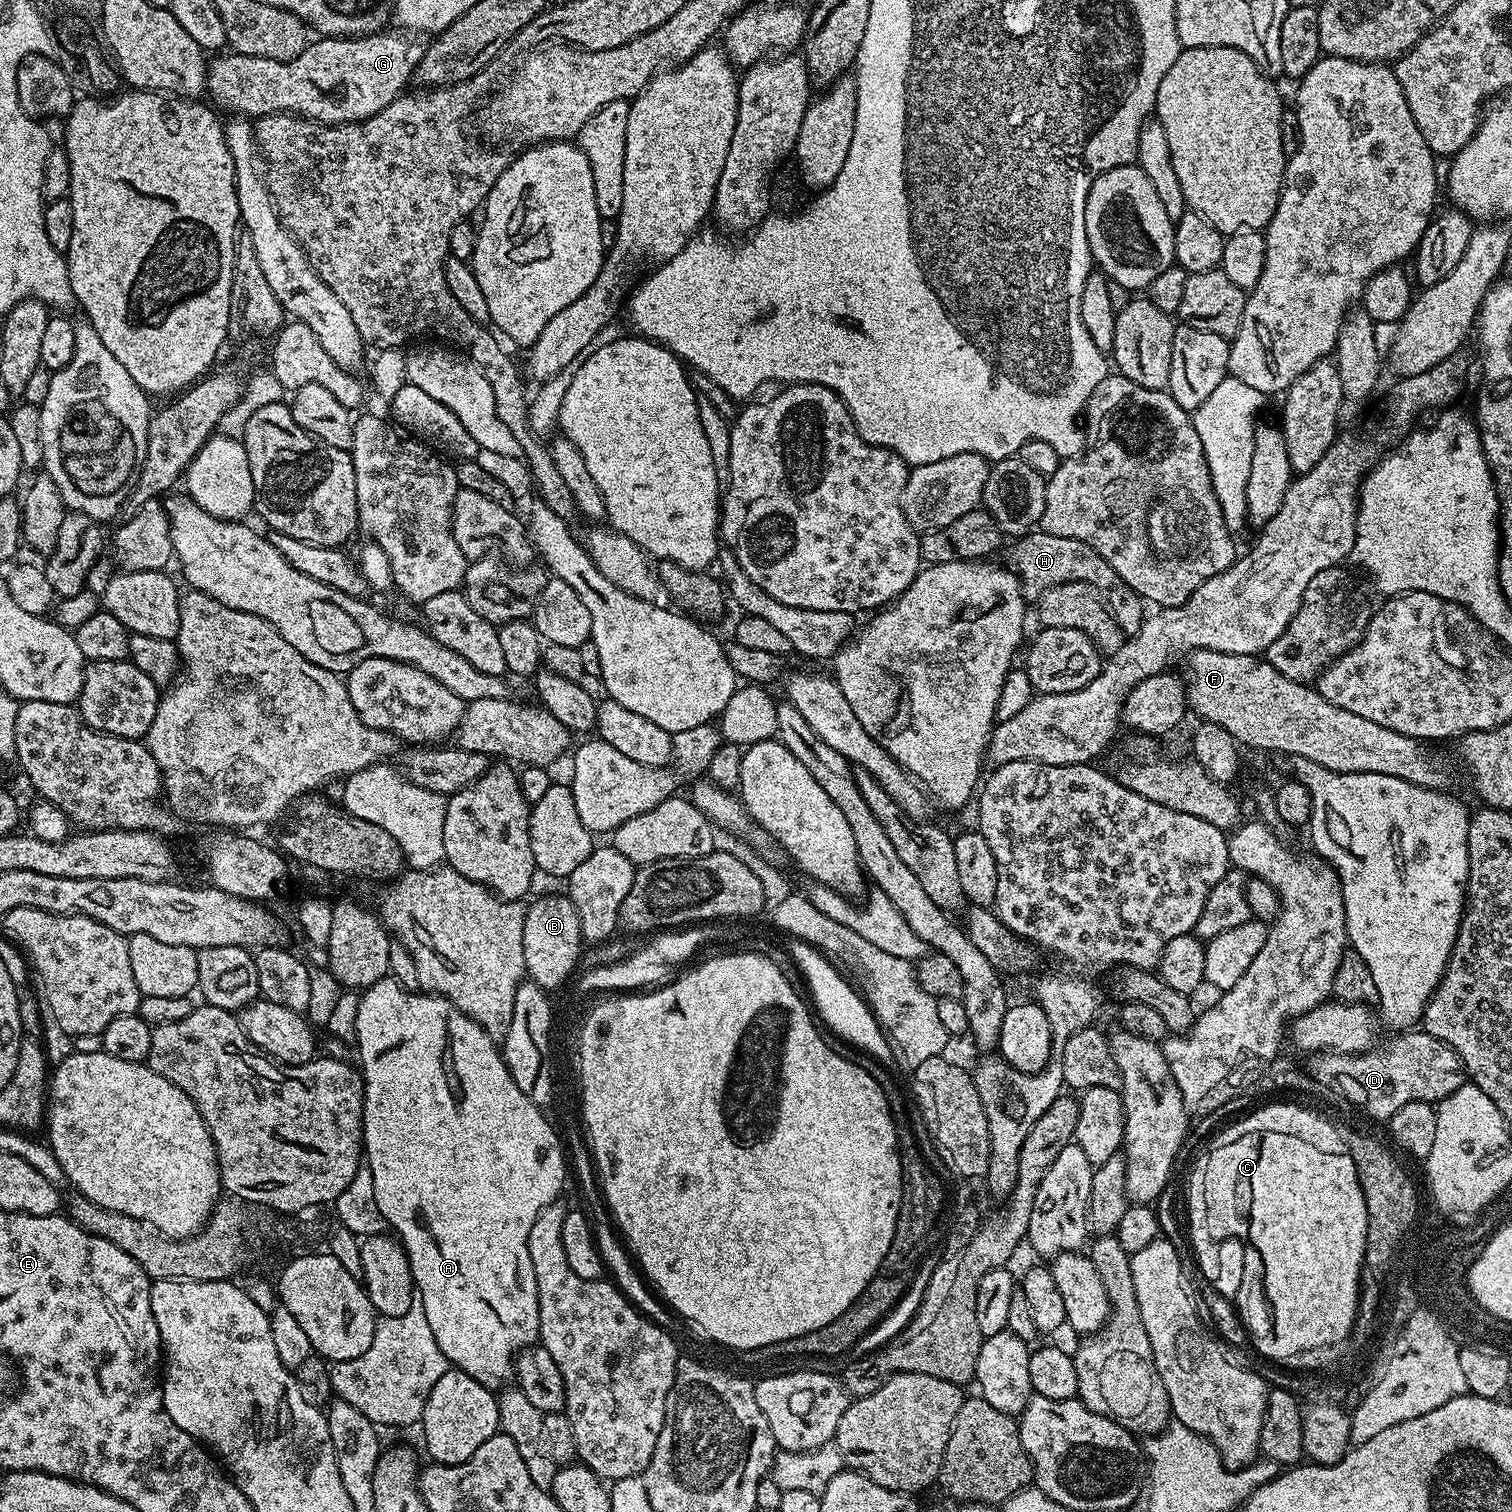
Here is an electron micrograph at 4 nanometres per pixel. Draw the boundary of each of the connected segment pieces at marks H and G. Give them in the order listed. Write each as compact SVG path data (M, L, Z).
M1033 530L1026 536L1019 537L1012 548L1013 569L1018 570L1020 589L1024 591L1025 601L1035 602L1042 594L1046 594L1048 588L1053 588L1066 582L1082 582L1095 588L1104 597L1108 611L1118 622L1118 626L1124 631L1125 637L1138 634L1142 630L1146 619L1145 601L1141 600L1137 592L1133 592L1130 586L1126 586L1124 579L1086 542L1078 542L1074 538L1058 538L1058 534L1046 534L1039 530Z
M381 30L370 36L361 36L359 38L316 38L309 43L306 50L302 50L302 54L298 54L296 60L290 62L274 62L270 58L254 58L253 56L238 56L235 54L220 54L215 57L216 60L207 65L208 82L206 85L207 95L212 95L211 103L215 105L217 109L225 108L228 114L239 114L241 116L247 116L249 118L255 118L258 116L269 116L275 112L291 112L293 116L302 116L306 120L316 120L320 124L354 124L366 118L370 118L374 114L378 114L386 106L390 106L390 102L394 102L405 91L404 88L409 83L413 83L416 67L418 62L422 58L422 54L425 50L423 43L419 44L416 39L408 34L401 34L399 31L388 32L389 30Z

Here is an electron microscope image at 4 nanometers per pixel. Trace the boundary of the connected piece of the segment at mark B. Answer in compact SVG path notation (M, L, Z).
M540 896L532 905L527 905L522 934L522 954L526 976L531 983L545 990L560 988L568 979L569 983L577 971L580 944L584 943L578 910L574 908L574 902L569 896Z

